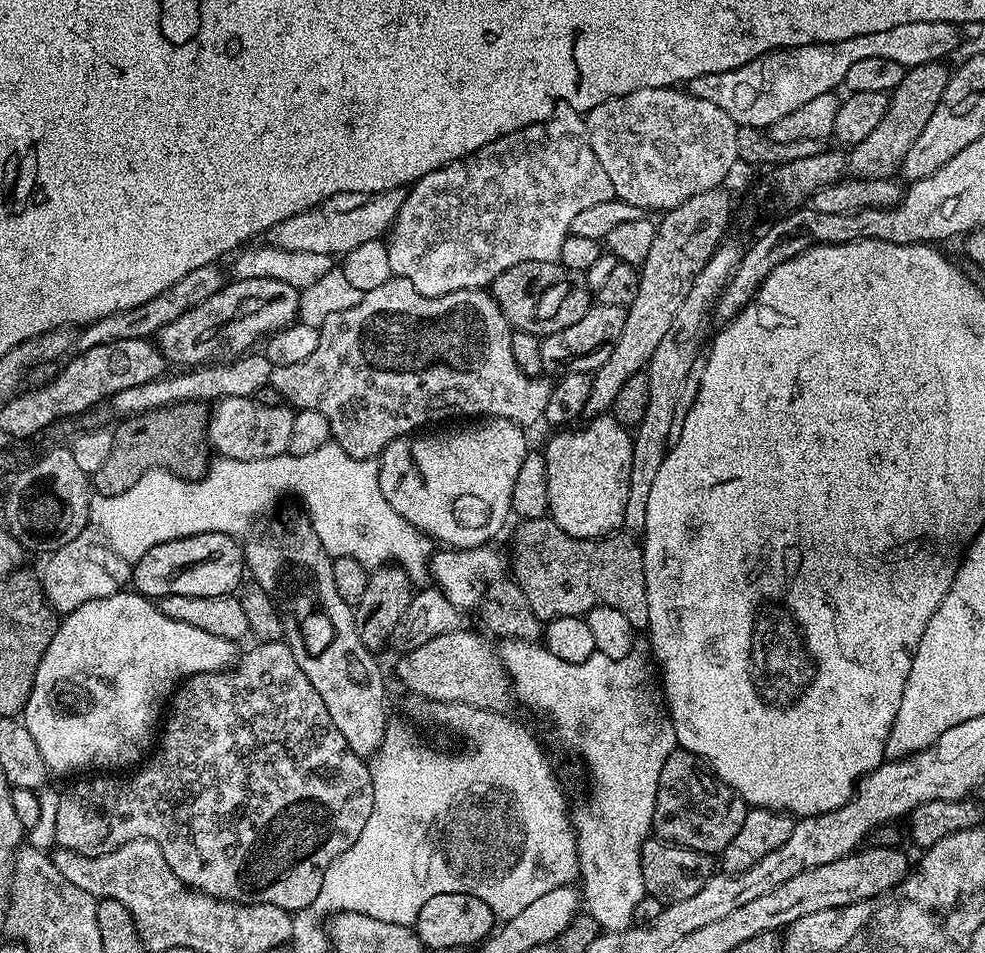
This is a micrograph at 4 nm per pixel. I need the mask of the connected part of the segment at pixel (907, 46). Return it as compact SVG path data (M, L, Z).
M906 22L905 24L896 24L891 30L878 30L876 34L862 34L858 38L846 38L842 42L834 42L833 44L807 44L797 48L775 48L773 52L767 52L764 56L759 56L757 60L746 62L746 66L738 66L734 70L726 70L722 74L702 74L698 78L689 80L686 84L686 90L694 98L706 98L706 102L714 102L714 106L722 106L722 110L726 110L726 114L730 114L730 118L737 126L766 130L774 122L778 122L778 118L786 118L786 114L794 114L794 110L798 110L798 106L806 106L806 102L811 102L814 98L818 98L818 94L836 92L843 85L846 73L850 71L850 66L854 66L854 62L859 62L862 58L891 58L894 62L902 65L905 70L914 66L940 62L948 58L944 56L950 55L959 46L960 32L961 29L950 22Z

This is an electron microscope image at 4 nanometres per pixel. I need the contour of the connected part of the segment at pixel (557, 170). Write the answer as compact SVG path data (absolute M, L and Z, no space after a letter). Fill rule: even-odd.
M560 106L553 111L548 119L526 126L522 130L514 130L514 134L506 134L502 138L482 146L474 154L463 156L460 160L450 162L446 166L426 174L411 185L407 189L402 206L396 215L396 221L392 224L390 235L386 240L390 254L390 270L393 276L406 278L406 282L412 283L414 290L418 290L418 294L426 294L427 296L441 296L471 288L484 290L496 281L498 274L502 274L502 270L510 270L510 266L518 266L518 262L559 261L562 242L566 242L576 215L589 206L595 206L597 202L610 202L615 199L614 182L610 182L606 170L602 170L602 162L598 162L598 158L588 141L587 119L572 108Z

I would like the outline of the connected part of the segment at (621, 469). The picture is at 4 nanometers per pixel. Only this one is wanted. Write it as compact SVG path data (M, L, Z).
M596 414L591 419L585 428L557 431L560 433L550 437L548 445L543 445L542 448L546 462L548 516L559 528L566 530L566 534L583 540L598 540L615 533L624 523L626 498L630 494L633 433L625 425L618 423L611 414Z

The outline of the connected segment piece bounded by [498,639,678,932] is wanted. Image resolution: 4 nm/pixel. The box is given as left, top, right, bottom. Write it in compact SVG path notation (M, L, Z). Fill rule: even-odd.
M501 639L498 644L498 651L502 666L508 671L508 676L512 680L512 691L515 699L519 703L521 700L526 707L533 708L534 711L548 716L549 722L556 727L561 742L570 751L577 752L580 755L581 762L588 767L588 772L592 775L592 793L589 794L588 800L582 801L577 808L575 805L570 812L572 829L576 832L576 853L578 854L578 866L580 867L578 884L582 889L582 904L587 915L594 918L594 922L601 930L605 932L624 932L626 929L633 927L634 906L638 906L638 902L642 902L642 898L646 894L644 879L642 878L642 866L640 865L640 851L644 841L653 835L652 819L654 818L654 806L658 794L658 778L662 774L662 766L666 766L666 758L670 758L670 754L675 752L678 747L672 717L668 714L662 684L658 679L657 665L654 663L649 649L647 647L640 648L640 646L633 647L632 652L626 654L626 658L618 658L617 660L606 658L606 654L595 651L590 658L586 658L586 662L562 662L562 658L554 658L554 654L544 647L543 643L530 640Z

